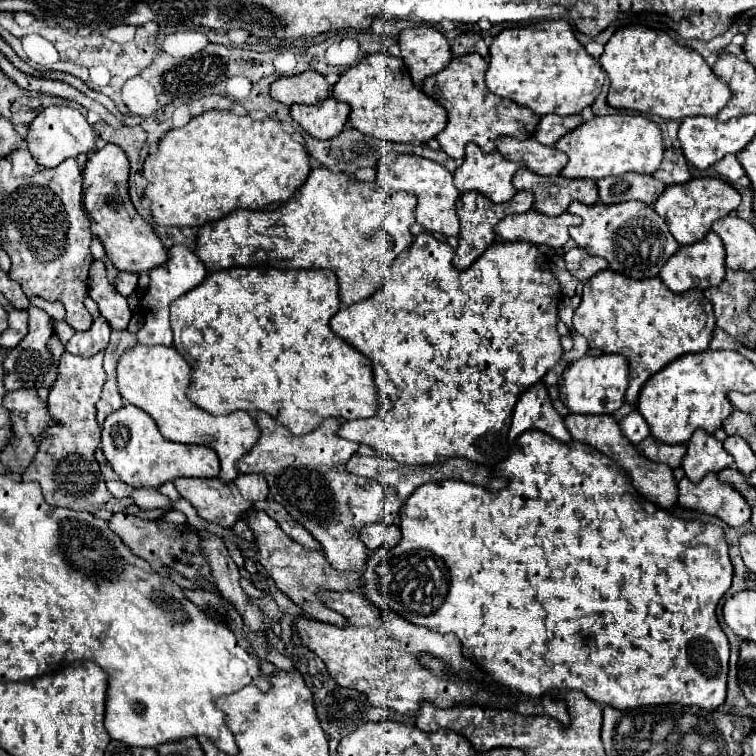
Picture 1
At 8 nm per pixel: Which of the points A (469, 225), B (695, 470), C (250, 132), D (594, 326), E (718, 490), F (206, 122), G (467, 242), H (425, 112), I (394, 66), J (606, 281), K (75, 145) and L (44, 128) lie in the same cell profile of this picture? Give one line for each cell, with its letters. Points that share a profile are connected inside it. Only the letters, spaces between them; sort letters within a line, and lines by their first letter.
A G
B
C F
D J
E
H I
K L

